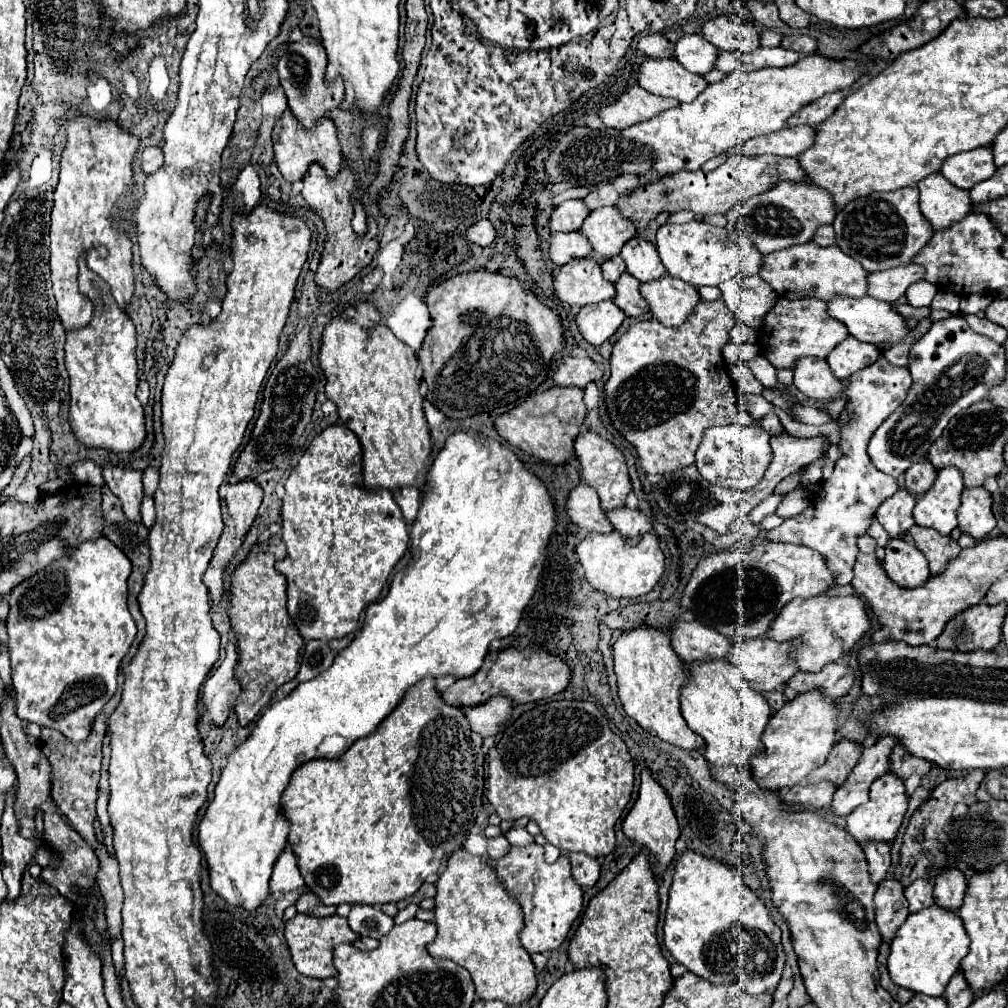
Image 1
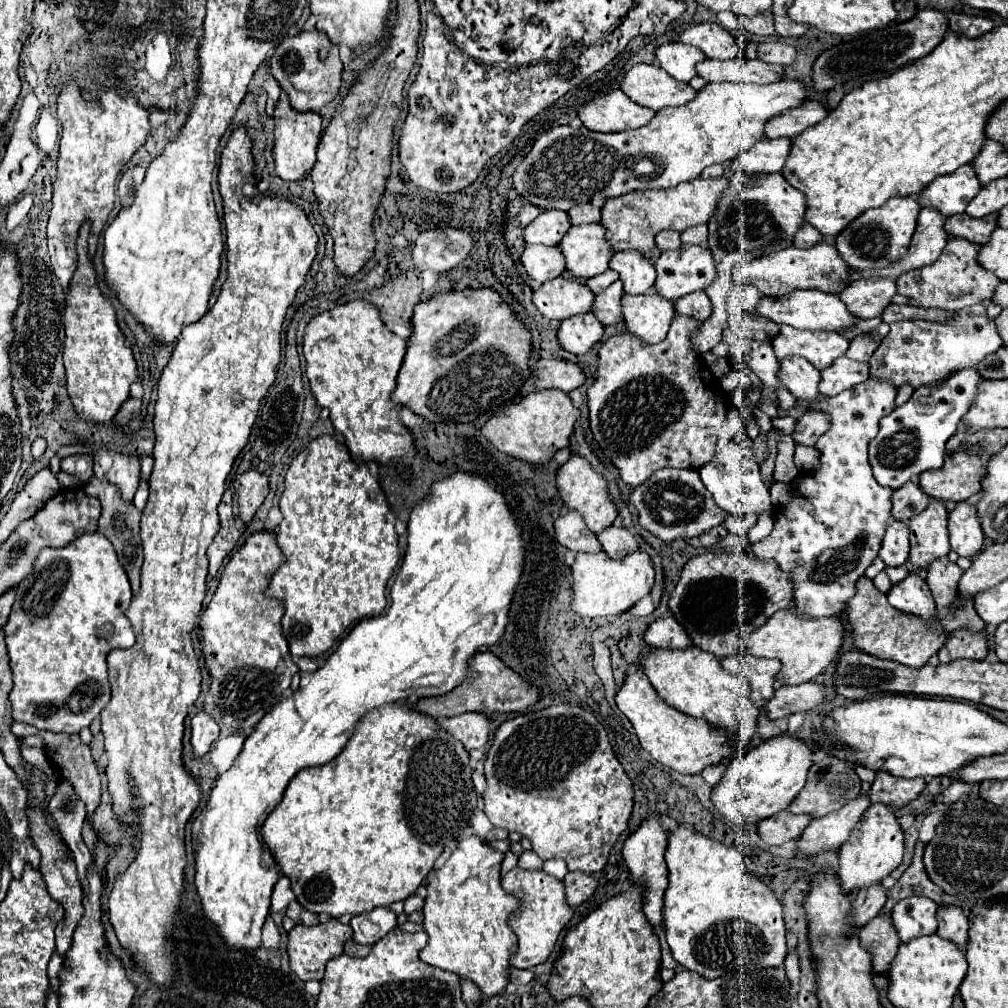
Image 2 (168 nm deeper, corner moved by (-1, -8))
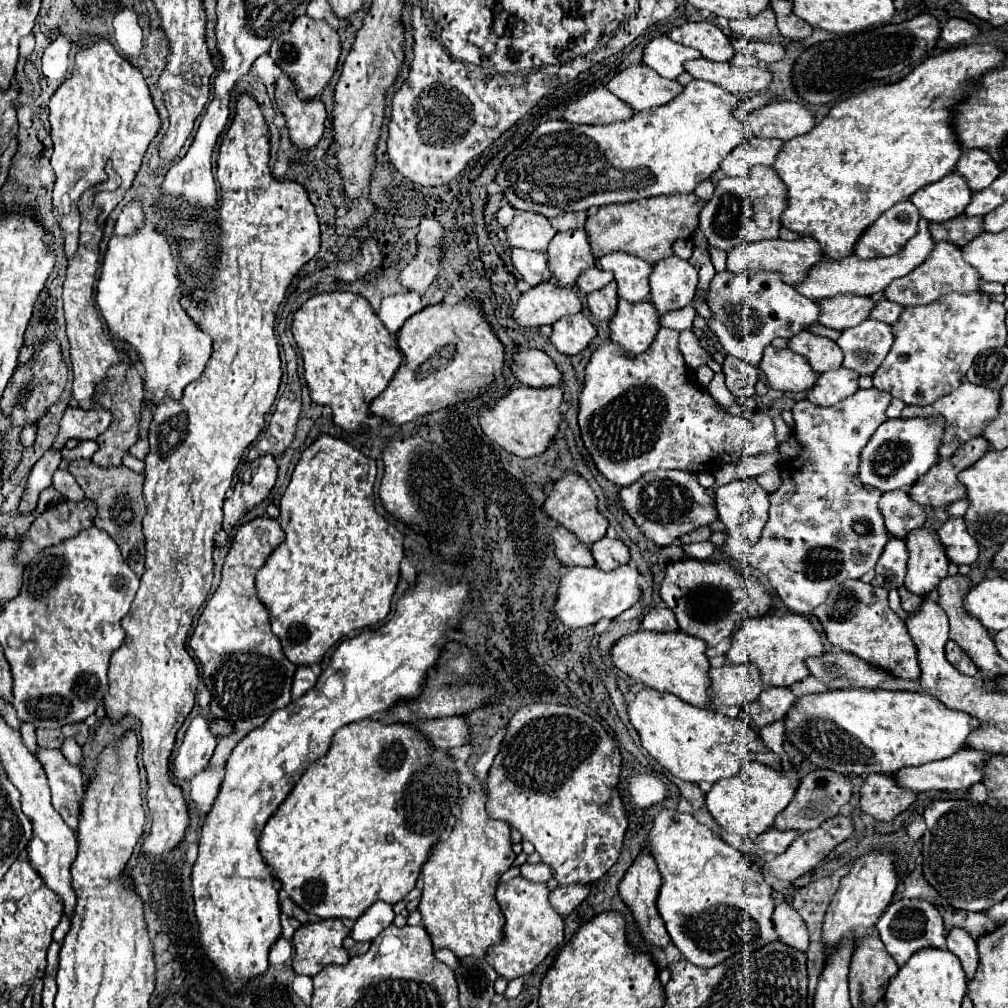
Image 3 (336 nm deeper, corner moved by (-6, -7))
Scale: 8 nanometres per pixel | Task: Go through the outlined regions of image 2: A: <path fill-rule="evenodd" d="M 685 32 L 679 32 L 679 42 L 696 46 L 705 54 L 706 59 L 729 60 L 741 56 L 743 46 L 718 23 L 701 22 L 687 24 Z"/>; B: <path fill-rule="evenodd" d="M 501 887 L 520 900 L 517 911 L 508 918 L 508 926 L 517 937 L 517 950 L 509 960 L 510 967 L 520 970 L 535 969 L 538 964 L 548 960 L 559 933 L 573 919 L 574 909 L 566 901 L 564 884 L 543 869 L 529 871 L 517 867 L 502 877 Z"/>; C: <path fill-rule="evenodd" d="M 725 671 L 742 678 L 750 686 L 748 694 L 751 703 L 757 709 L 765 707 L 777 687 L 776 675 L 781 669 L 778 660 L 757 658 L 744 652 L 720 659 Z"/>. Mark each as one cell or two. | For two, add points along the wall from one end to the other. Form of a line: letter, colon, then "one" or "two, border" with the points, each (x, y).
A: one
B: one
C: one

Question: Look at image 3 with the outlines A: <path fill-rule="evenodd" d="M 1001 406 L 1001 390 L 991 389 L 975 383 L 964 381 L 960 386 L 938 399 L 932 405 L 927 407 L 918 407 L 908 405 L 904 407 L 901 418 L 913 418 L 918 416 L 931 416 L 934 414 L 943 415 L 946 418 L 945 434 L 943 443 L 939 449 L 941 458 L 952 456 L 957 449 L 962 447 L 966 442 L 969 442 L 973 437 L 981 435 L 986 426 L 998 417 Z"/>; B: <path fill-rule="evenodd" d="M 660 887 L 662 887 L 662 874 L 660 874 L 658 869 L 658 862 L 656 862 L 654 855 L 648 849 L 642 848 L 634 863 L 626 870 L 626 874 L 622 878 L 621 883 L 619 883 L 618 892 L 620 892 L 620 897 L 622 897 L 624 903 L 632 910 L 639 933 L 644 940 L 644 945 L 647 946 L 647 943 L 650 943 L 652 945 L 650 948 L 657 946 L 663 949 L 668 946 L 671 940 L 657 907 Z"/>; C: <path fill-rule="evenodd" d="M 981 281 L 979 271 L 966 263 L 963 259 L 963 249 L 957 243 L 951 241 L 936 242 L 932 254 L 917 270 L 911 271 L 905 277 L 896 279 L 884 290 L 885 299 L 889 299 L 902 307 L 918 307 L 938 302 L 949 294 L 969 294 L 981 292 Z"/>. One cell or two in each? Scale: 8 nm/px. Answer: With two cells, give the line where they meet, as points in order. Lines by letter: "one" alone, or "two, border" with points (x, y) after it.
A: one
B: one
C: one

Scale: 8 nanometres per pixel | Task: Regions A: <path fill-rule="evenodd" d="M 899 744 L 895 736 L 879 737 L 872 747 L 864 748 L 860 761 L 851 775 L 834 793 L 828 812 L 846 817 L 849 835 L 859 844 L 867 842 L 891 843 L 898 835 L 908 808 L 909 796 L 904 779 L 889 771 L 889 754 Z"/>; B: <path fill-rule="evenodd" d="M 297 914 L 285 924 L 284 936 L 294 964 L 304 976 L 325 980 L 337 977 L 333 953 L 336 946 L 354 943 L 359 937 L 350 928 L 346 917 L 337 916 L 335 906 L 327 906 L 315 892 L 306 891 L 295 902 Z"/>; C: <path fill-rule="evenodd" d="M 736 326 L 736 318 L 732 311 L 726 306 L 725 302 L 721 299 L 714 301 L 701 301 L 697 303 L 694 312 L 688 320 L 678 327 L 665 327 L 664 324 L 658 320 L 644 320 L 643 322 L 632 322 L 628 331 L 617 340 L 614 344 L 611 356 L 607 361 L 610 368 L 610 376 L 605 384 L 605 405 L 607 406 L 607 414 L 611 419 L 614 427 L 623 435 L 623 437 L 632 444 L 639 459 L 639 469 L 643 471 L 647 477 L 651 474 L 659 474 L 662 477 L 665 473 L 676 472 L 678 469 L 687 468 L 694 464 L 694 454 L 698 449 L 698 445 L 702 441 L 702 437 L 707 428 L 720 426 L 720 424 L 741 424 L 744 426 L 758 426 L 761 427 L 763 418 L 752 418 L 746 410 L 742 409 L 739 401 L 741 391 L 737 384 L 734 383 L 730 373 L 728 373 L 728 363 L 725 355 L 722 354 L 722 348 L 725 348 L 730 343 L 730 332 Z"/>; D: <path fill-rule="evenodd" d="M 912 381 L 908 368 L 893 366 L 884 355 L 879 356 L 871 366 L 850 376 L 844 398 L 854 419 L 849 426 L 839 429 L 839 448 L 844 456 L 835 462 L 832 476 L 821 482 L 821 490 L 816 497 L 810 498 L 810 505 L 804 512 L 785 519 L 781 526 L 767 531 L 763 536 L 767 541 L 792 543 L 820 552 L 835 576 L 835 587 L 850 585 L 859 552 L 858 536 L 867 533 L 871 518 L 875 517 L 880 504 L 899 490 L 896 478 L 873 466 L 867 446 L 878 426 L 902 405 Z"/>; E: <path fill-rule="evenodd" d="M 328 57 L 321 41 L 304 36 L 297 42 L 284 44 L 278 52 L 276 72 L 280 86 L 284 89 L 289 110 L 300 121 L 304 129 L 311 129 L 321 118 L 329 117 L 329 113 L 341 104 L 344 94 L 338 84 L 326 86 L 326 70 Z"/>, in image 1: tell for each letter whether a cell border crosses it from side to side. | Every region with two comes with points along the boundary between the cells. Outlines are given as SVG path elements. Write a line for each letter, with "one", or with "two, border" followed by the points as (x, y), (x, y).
A: two, border (888, 771), (884, 772), (870, 785), (868, 799), (854, 807), (845, 816)
B: two, border (298, 913), (308, 913), (314, 916), (334, 914)
C: one
D: one
E: one

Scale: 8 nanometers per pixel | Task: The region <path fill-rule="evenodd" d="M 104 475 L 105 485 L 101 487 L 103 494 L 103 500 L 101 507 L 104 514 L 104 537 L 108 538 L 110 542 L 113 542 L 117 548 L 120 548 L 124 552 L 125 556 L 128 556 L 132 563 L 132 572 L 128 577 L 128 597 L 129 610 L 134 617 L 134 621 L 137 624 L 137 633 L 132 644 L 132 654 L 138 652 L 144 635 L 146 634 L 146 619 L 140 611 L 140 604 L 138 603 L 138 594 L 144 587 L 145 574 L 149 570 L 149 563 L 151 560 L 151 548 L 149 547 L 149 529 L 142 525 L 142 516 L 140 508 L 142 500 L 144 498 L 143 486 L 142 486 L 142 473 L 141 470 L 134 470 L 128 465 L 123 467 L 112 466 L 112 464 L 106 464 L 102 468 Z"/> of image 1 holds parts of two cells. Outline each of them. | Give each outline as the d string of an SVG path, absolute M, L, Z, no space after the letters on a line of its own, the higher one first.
M106 464L102 468L105 485L119 498L125 519L132 524L142 525L140 508L144 498L141 470L134 470L128 465L123 467Z
M108 485L102 486L101 491L103 494L101 507L103 509L105 522L103 531L104 537L108 538L110 542L113 542L117 548L120 548L121 551L124 552L125 556L128 556L128 559L130 559L130 562L132 563L132 572L127 580L129 591L127 601L132 617L134 617L134 621L136 621L137 624L137 633L132 644L132 654L135 654L138 652L138 647L140 646L142 640L144 639L144 635L146 634L146 619L140 611L138 594L140 594L142 587L144 587L145 574L149 570L149 563L151 560L151 548L149 547L148 541L149 529L145 528L144 525L141 524L132 524L132 522L125 519L122 511L122 503L120 502L119 498L117 498L115 494L110 491Z

